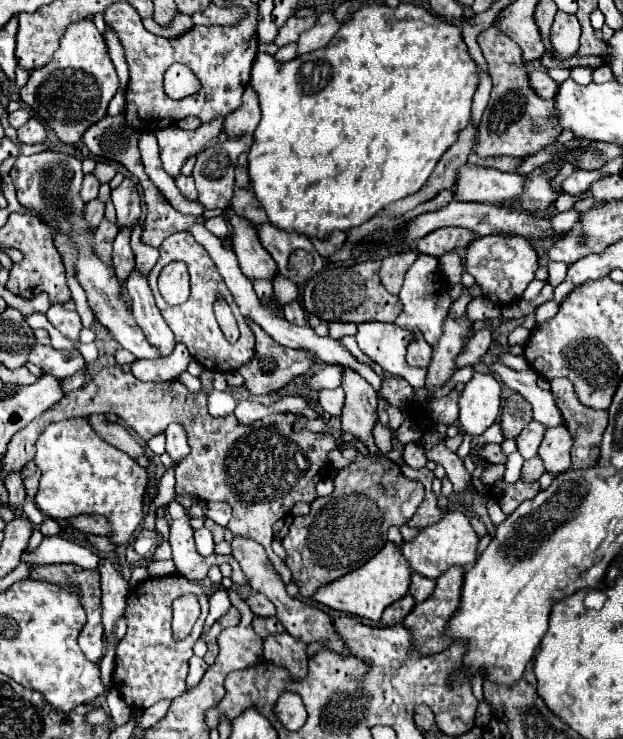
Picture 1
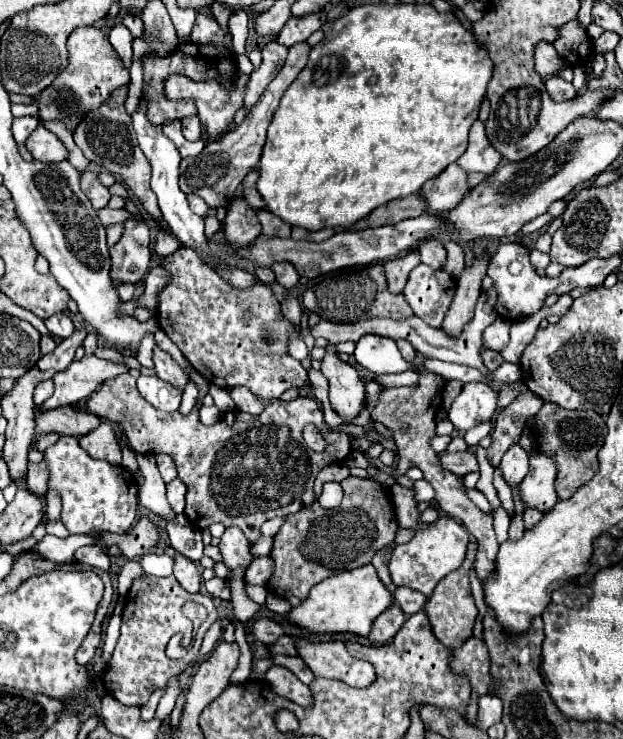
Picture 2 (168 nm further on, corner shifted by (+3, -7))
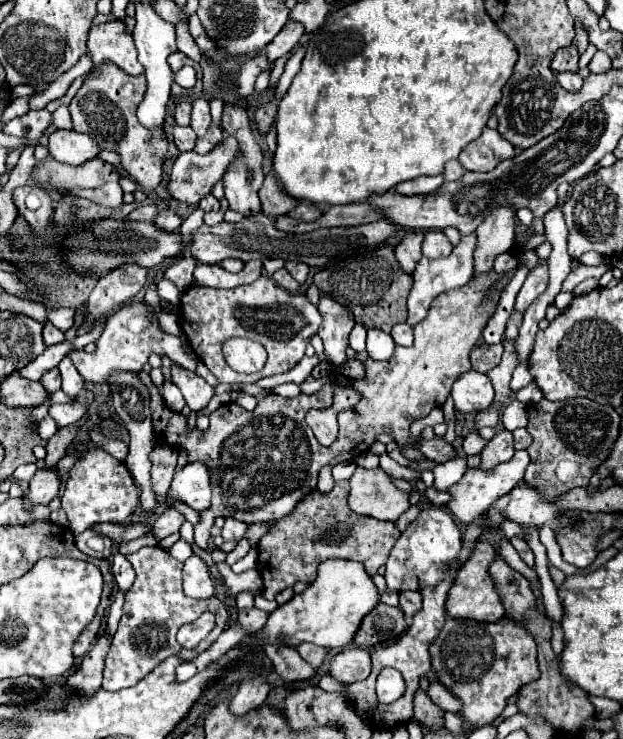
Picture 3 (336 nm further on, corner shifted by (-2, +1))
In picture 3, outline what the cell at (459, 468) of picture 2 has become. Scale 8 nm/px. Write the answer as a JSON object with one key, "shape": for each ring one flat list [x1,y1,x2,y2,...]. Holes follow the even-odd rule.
{"shape":[[434,437,434,439,420,439,418,443,418,451,422,451,428,459,436,461,436,463,444,463,456,457,456,451,450,443,446,443,442,437]]}

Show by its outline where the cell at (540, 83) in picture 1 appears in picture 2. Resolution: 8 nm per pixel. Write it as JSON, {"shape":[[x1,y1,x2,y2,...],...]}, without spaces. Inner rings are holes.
{"shape":[[549,77,549,79,545,81,545,91,547,91,549,97,551,97,553,101,557,101,557,103,569,101,569,99,573,99,573,97,577,95,577,91,573,89,573,85,567,83,567,81,563,81,561,77]]}

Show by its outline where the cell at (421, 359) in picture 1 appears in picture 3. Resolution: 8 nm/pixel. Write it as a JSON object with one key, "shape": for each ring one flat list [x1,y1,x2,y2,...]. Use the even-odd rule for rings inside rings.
{"shape":[[396,323,390,331,392,339,396,341,396,345,404,345,408,347,412,343,412,327,408,323]]}

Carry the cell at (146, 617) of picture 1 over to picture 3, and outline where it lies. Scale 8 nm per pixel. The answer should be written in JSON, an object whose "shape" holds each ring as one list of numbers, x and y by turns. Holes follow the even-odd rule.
{"shape":[[158,545,142,547,136,553,128,553,126,559,132,563,132,567,136,571,136,581,132,583,132,587,126,593,124,613,122,613,118,631,112,639,110,655,106,659,104,681,102,681,102,687,106,691,134,687,158,663,162,663,170,655,178,655,180,659,192,659,192,655,196,657,200,651,206,651,218,639,218,635,226,629,226,621,228,621,228,611,220,599,212,597,208,601,198,601,198,599,190,599,184,595,184,591,182,591,182,565,184,563,176,561,166,549,162,549],[206,611,216,615,214,631,208,635,208,639,204,639,200,643,200,647,196,647,192,651,184,649,176,641,178,629,186,623,192,623]]}

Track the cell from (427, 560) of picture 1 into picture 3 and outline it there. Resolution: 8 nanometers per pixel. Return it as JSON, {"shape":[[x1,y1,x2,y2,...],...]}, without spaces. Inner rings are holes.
{"shape":[[426,507,420,511,416,521,412,521,404,533,400,533,394,543,390,557,386,561,386,585,390,591,420,591,424,587,434,587,444,579,444,565,456,559,462,547,462,531,454,517,440,507]]}

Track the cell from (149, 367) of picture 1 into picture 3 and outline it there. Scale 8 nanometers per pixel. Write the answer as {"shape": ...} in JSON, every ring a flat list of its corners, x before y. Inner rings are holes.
{"shape":[[168,381,164,383,164,401,166,401,166,405,168,405,172,411,182,411,182,407,186,405,180,389,178,389,174,383,168,383]]}

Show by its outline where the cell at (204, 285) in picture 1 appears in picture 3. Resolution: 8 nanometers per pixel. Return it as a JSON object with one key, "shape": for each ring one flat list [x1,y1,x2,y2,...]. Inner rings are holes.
{"shape":[[260,275,260,279,250,285,240,285,234,289,212,289,200,285,188,287,182,293,178,321,188,339,188,345,218,379,218,383,256,383,262,377,292,369,304,357,306,345,320,327,318,309,306,295,276,287,276,283,266,275],[228,337,250,337,260,341,268,351,264,369,252,375,232,371,222,355,222,341]]}

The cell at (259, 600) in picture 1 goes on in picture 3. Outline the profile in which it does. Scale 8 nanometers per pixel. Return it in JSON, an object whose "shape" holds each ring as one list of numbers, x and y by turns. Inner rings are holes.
{"shape":[[266,645,266,655,272,661,276,673,286,683,306,681,306,679,312,679,316,675,316,669,310,667,310,663,306,663,304,659,300,659,300,655,292,647,286,647,286,645,282,645,282,647]]}

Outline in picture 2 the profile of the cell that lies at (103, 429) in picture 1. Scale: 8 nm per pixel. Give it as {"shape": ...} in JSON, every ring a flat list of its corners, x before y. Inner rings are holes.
{"shape":[[59,407,57,411,45,411,45,415,41,415,41,411,35,411,35,415,37,415,35,435,57,431,61,435,83,437,99,425,99,417,91,413,79,413,75,411,75,407]]}

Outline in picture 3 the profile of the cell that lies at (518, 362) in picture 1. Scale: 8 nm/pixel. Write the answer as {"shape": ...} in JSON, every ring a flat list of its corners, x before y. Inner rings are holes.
{"shape":[[486,343,476,345,470,351,472,369,474,371,480,371,480,373,488,373,490,369,494,369,500,363,502,353,504,353,504,347,500,343,498,345,486,345]]}

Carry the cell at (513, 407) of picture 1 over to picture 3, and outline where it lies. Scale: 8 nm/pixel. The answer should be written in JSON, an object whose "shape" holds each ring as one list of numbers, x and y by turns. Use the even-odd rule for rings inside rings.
{"shape":[[502,429,496,433,496,437,484,447,482,451,482,469,492,469,504,461,508,461,514,455,514,441,512,441,512,433]]}

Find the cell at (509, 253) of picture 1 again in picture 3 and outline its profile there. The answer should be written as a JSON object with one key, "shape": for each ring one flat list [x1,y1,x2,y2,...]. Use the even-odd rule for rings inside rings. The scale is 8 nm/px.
{"shape":[[546,265,542,267,534,267,530,271,530,275,526,277,522,289,518,291,518,297,516,297,516,305,514,309,524,313,526,307,530,307,530,303,546,289,546,279,548,279,548,271,546,271]]}

